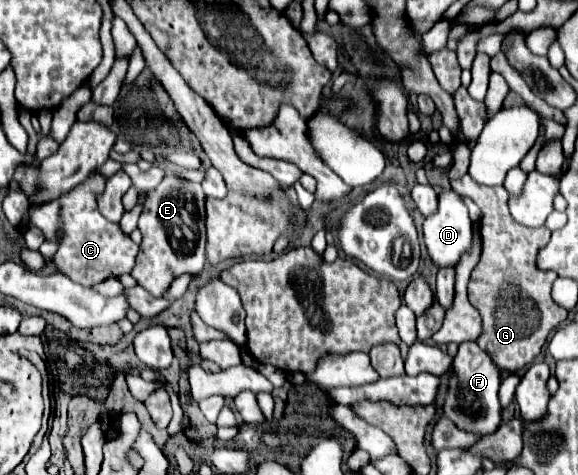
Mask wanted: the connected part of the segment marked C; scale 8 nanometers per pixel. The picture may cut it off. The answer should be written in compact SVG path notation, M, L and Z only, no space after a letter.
M95 176L95 178L87 180L83 186L73 188L73 192L67 192L59 200L29 208L31 224L37 226L47 240L51 240L55 236L59 226L65 230L59 250L53 256L53 264L57 264L57 268L65 276L69 276L71 280L75 280L83 286L91 286L91 284L103 282L107 278L117 278L121 274L129 274L135 264L135 256L139 252L139 246L121 232L119 224L105 220L97 212L95 192L101 192L103 186L105 186L105 178Z

